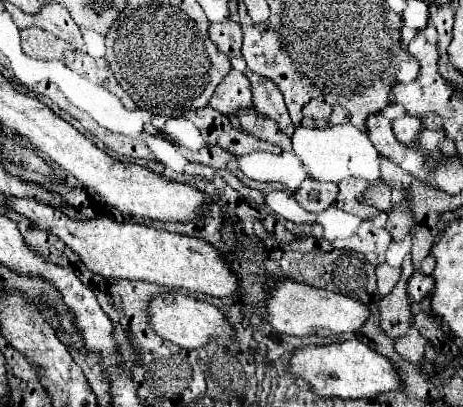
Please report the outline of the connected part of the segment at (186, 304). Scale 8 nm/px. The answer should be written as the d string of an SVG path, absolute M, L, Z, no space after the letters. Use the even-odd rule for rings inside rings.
M176 291L170 293L160 293L156 297L150 299L148 303L148 319L150 319L150 327L164 339L184 347L184 349L198 349L202 347L212 335L216 337L232 337L232 329L226 323L222 311L218 311L214 305L194 299L190 295L182 295Z

